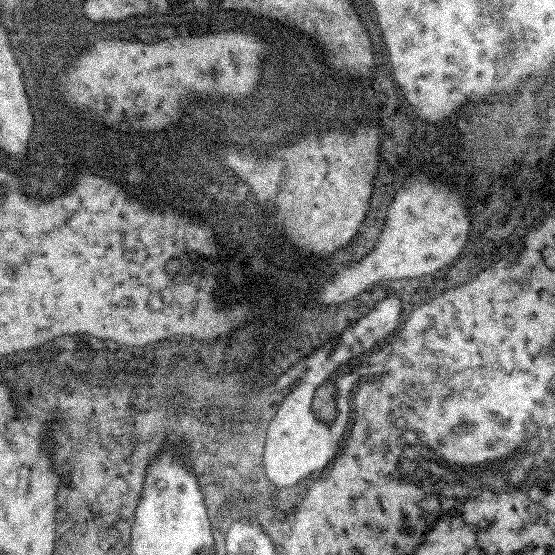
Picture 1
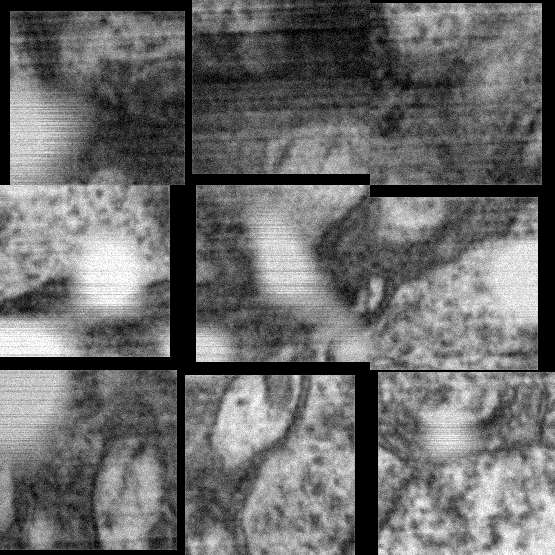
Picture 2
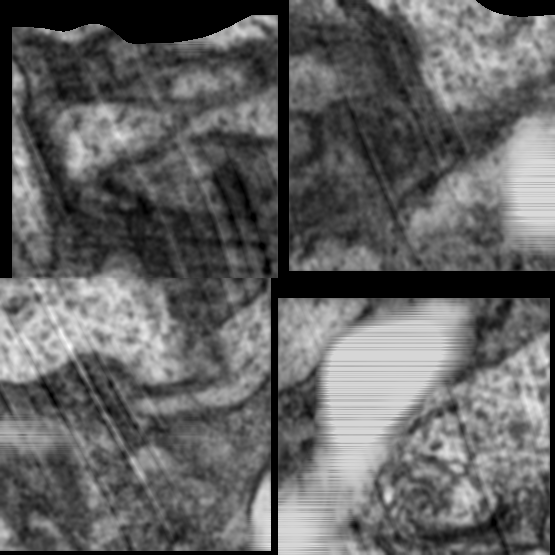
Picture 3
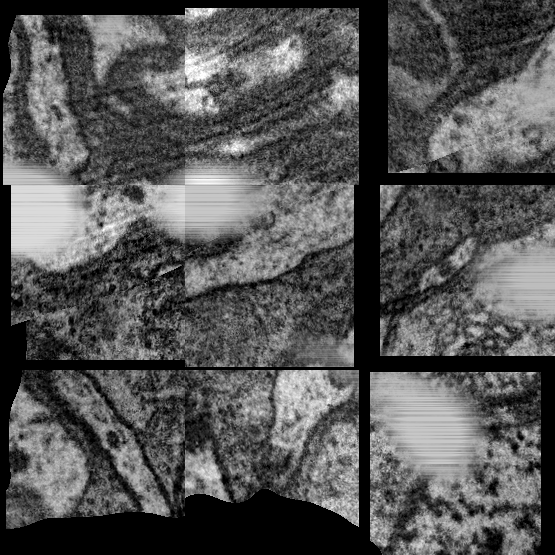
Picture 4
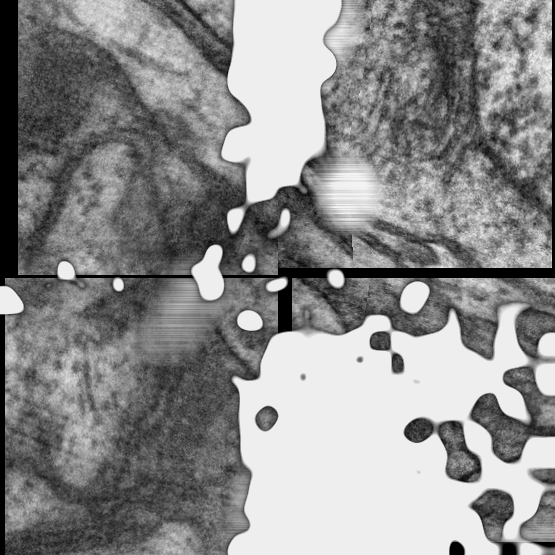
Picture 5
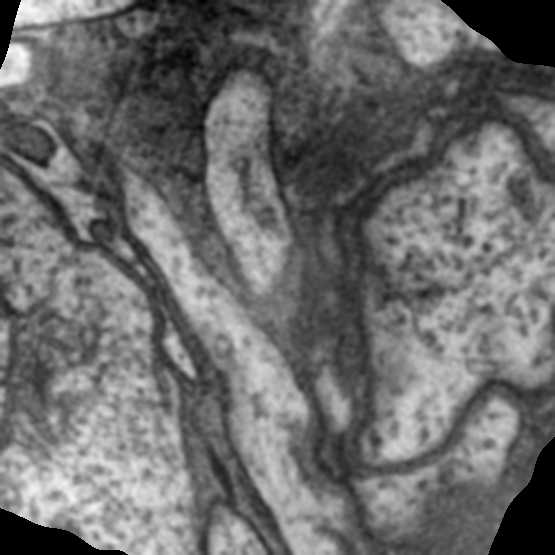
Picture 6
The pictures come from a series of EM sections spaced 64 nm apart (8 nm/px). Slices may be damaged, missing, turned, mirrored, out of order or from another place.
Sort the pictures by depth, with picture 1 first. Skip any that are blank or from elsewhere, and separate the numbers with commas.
1, 2, 3, 4, 5, 6

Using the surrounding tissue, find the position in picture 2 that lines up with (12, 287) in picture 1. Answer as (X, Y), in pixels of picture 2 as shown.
(1, 233)

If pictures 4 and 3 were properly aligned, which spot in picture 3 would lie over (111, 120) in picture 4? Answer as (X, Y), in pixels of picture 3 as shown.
(81, 224)

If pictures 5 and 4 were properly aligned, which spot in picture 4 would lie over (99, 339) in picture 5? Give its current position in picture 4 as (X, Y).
(222, 96)

